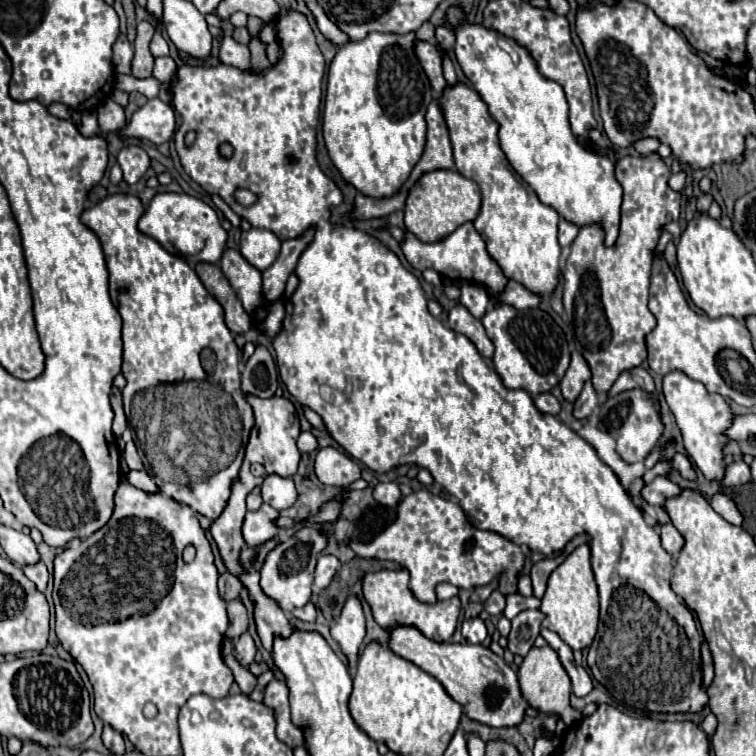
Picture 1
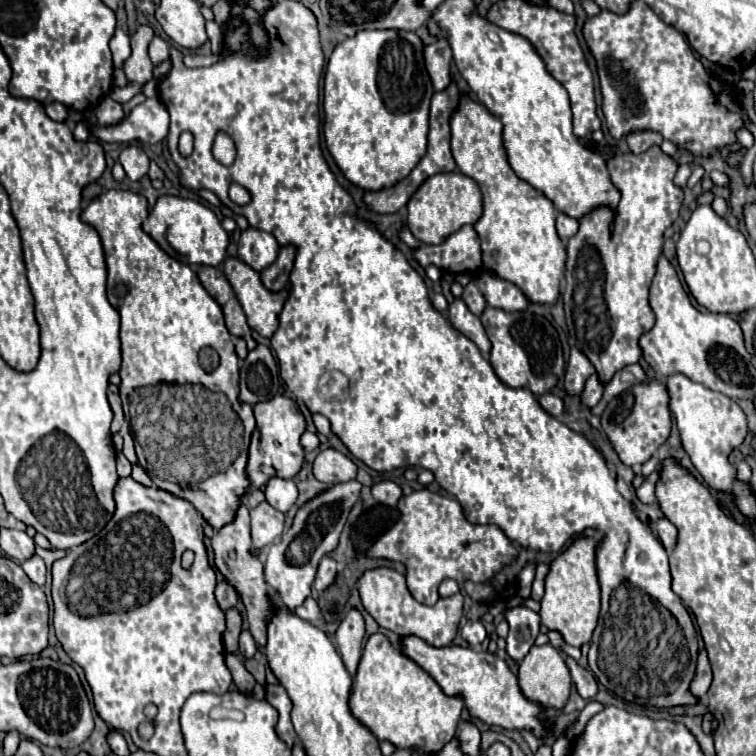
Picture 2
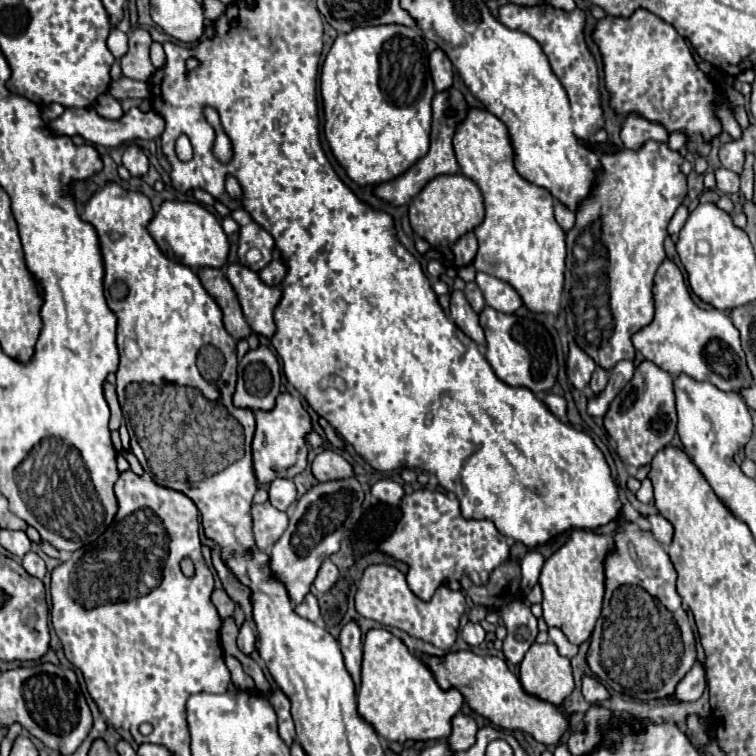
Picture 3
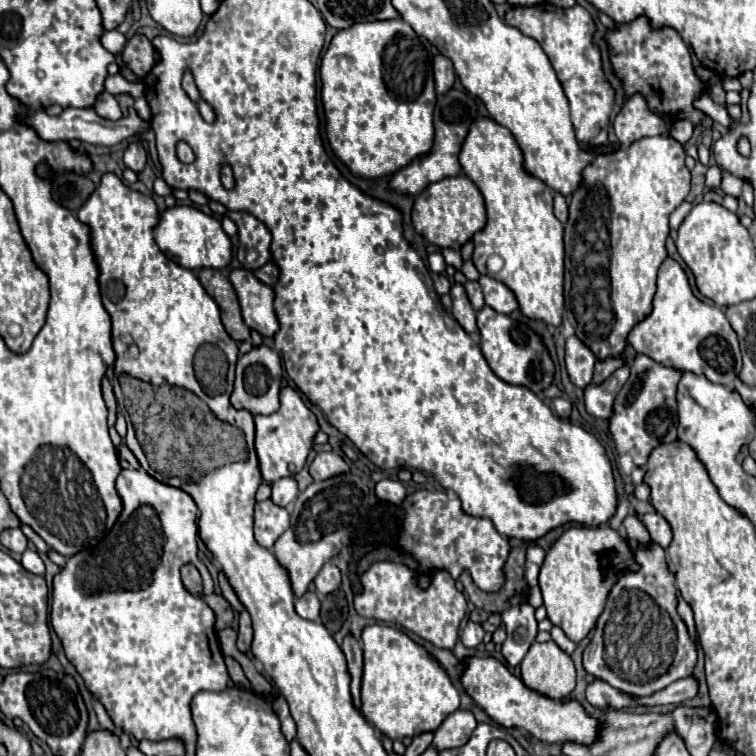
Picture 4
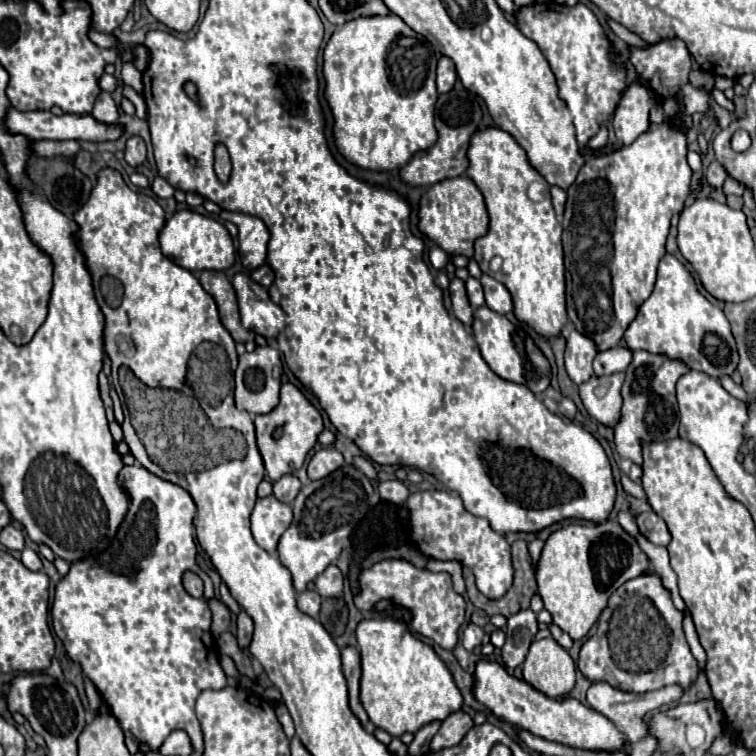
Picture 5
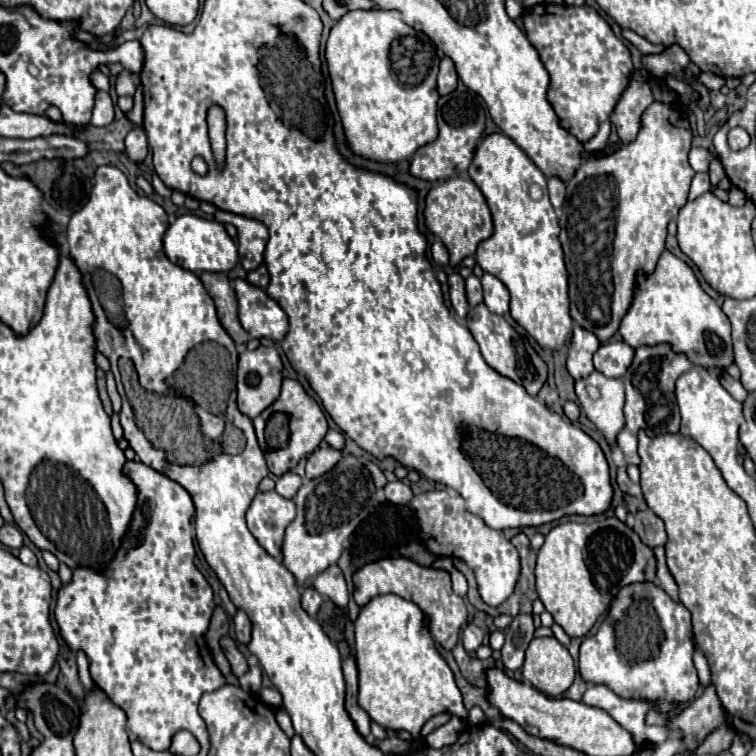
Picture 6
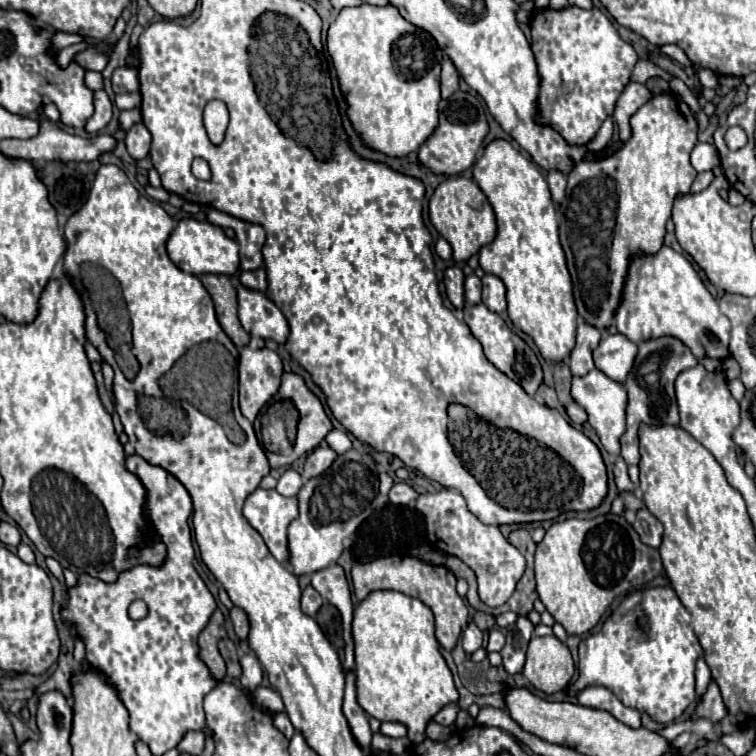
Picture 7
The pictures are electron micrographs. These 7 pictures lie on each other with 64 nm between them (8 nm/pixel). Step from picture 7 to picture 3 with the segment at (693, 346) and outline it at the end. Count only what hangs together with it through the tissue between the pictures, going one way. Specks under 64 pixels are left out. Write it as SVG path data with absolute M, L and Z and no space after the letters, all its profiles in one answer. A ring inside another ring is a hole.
M668 258L656 272L654 306L654 320L632 336L634 348L646 360L674 376L688 374L696 380L710 380L716 388L726 392L740 392L740 388L752 384L744 350L740 346L740 332L734 328L730 316L716 308L696 306L680 268Z

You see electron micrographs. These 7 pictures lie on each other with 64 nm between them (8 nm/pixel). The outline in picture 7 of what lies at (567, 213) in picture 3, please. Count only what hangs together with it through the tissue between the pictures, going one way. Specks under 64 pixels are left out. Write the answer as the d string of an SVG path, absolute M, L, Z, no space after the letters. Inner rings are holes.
M550 170L546 180L548 180L554 202L560 202L564 198L564 190L566 190L566 176L560 170Z

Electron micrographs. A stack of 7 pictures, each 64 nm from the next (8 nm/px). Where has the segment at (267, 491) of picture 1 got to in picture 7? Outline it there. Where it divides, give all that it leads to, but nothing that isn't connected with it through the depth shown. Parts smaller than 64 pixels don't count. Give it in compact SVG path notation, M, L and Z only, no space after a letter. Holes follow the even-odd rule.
M286 470L286 472L280 476L278 486L276 486L276 490L278 490L282 496L296 496L300 488L302 488L302 476L300 476L296 470Z

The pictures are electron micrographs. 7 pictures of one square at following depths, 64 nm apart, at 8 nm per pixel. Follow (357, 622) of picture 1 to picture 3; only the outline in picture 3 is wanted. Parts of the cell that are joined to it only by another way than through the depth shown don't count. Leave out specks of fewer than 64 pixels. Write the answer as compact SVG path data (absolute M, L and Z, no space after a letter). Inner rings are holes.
M350 622L340 632L340 650L344 654L344 662L348 672L354 678L356 690L360 688L360 664L362 664L362 636L356 622Z

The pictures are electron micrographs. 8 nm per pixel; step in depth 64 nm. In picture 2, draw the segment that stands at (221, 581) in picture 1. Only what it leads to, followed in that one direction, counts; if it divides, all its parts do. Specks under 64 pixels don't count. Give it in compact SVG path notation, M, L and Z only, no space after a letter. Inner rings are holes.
M220 582L220 584L216 586L214 596L216 596L216 602L218 602L218 606L222 608L222 612L230 610L230 608L236 606L236 602L238 602L238 594L236 594L236 590L234 590L228 582Z

